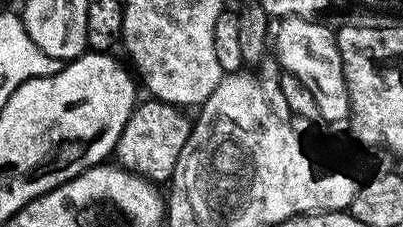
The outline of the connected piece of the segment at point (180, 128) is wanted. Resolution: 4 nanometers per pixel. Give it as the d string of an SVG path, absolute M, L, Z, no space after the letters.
M154 97L148 100L142 100L129 116L115 150L115 159L122 168L131 170L132 173L146 177L154 183L165 183L173 176L179 152L183 151L183 146L190 137L192 120L176 105Z

